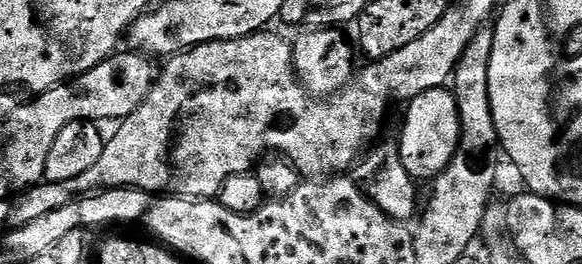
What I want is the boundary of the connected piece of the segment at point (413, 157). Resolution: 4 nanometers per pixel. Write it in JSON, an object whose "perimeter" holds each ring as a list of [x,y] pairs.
{"perimeter":[[[440,87],[427,93],[419,93],[419,97],[409,100],[405,111],[405,128],[401,131],[399,146],[401,160],[412,179],[432,181],[447,169],[451,157],[455,157],[461,126],[459,125],[459,109],[452,90]]]}

